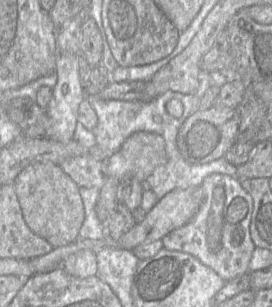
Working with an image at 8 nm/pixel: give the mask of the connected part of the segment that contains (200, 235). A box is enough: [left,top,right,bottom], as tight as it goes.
[161,174,256,282]

